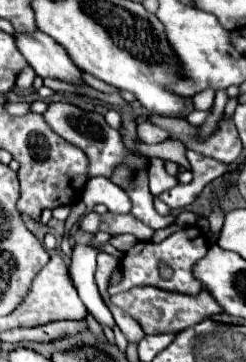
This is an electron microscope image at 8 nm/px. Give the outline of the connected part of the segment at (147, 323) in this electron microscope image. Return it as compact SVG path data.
M133 287L127 293L113 295L111 301L137 317L145 333L169 333L169 331L183 331L187 327L193 327L195 323L209 319L217 313L223 313L221 307L217 307L217 301L213 301L213 295L203 289L197 295L181 295L181 293L167 293L163 289L155 287Z

